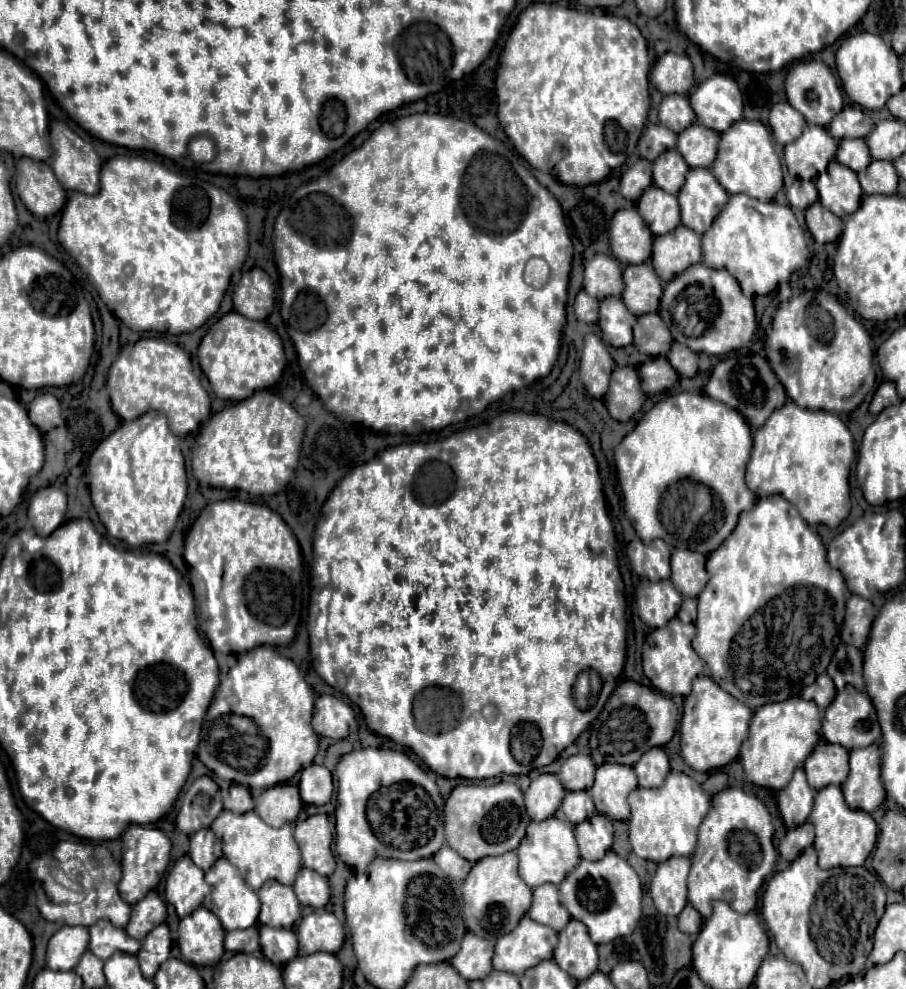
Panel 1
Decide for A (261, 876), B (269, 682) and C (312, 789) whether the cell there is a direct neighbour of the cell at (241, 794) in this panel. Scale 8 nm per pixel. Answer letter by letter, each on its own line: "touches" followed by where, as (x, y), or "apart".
A: touches (243, 812)
B: touches (246, 786)
C: apart

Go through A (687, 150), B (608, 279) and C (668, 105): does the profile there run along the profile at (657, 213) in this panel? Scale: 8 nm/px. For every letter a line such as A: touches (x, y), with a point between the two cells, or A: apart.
A: apart
B: apart
C: apart

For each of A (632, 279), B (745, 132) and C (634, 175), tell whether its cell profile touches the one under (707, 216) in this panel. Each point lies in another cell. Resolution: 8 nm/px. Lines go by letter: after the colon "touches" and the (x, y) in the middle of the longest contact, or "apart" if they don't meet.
A: apart
B: touches (718, 180)
C: apart

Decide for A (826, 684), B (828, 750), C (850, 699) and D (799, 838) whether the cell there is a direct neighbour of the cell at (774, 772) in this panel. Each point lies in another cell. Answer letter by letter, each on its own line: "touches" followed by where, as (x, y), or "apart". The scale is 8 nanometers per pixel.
A: touches (814, 702)
B: touches (811, 752)
C: touches (821, 725)
D: apart

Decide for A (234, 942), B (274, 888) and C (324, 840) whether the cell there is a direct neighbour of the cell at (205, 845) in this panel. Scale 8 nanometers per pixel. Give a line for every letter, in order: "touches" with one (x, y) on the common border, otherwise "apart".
A: apart
B: apart
C: apart

